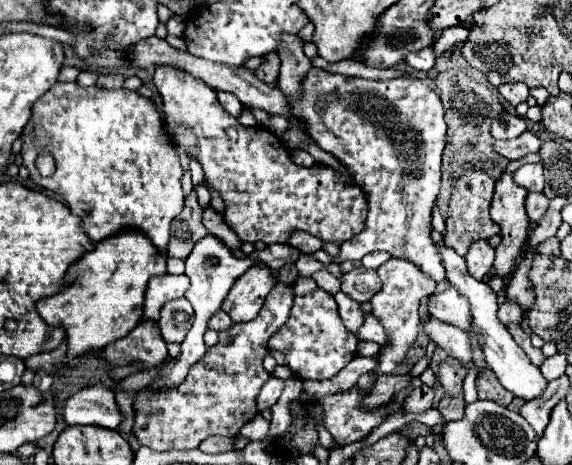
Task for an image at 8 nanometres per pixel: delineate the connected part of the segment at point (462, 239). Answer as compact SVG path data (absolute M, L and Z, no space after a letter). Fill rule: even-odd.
M468 170L464 172L454 188L452 188L452 198L450 198L450 218L446 220L446 234L444 234L444 242L458 250L460 256L466 256L466 250L470 248L472 242L480 240L480 238L490 238L494 234L500 232L500 226L496 226L496 222L490 218L490 202L494 196L494 180L488 178L486 172L478 172L478 170Z

